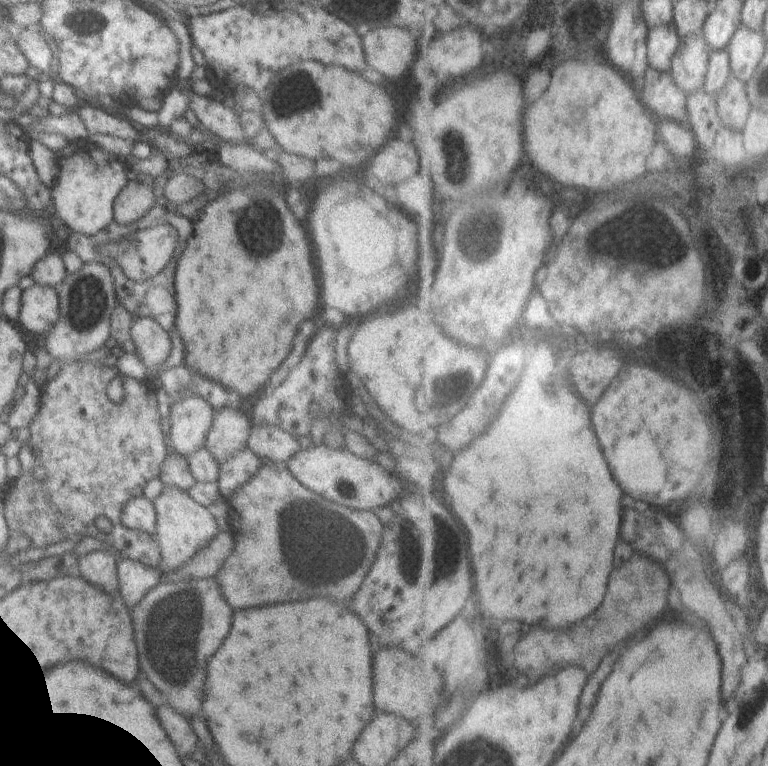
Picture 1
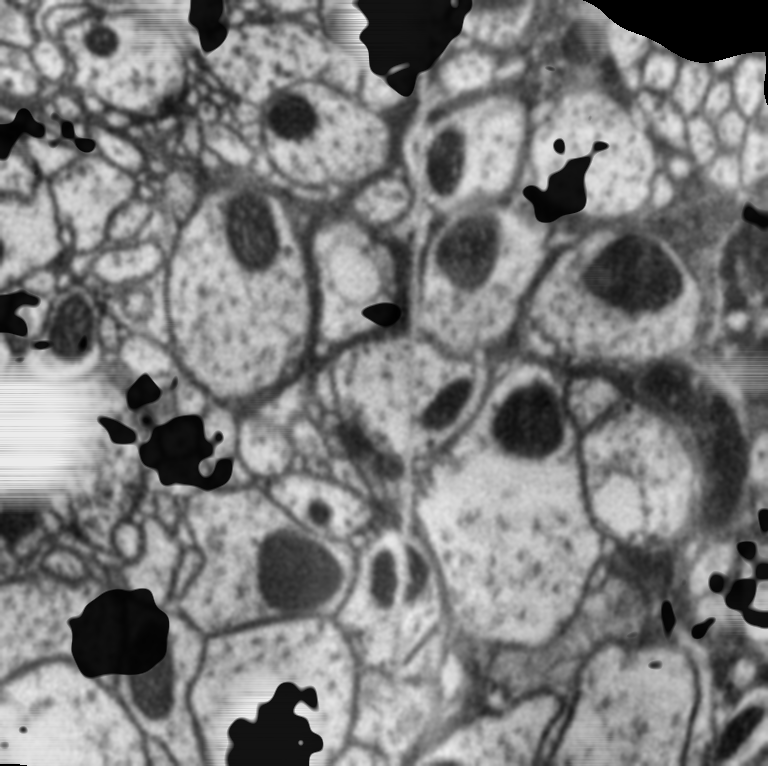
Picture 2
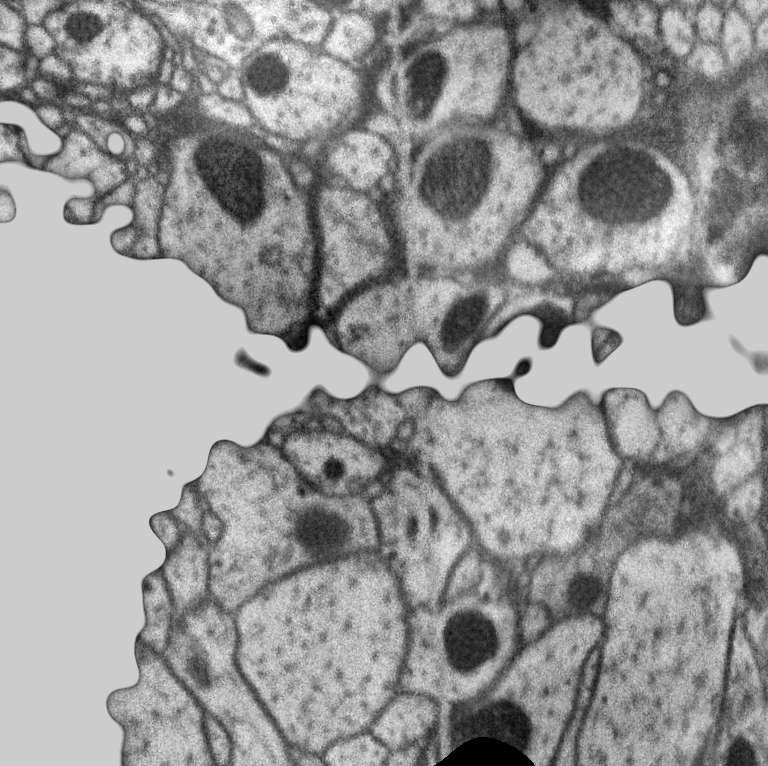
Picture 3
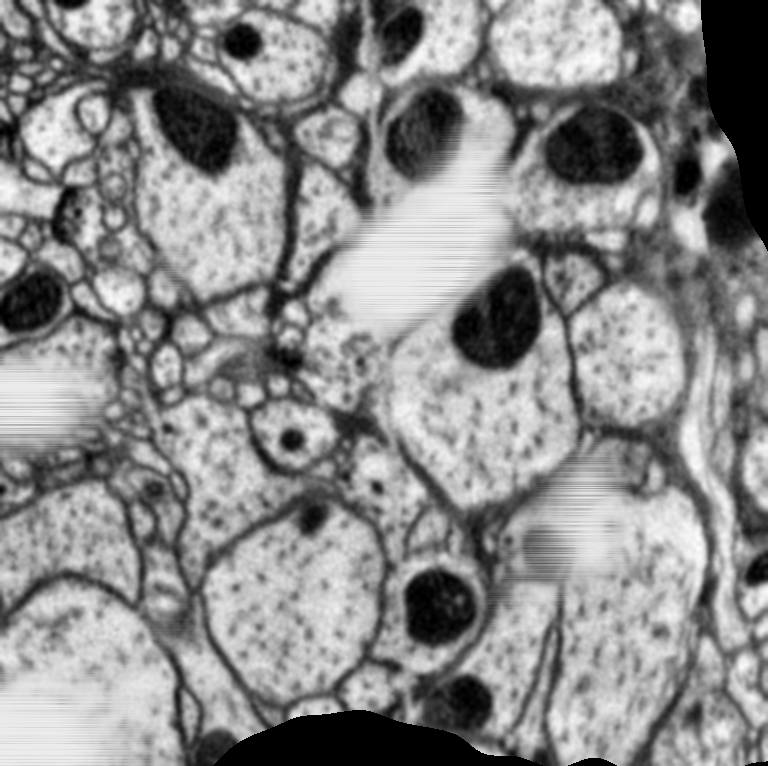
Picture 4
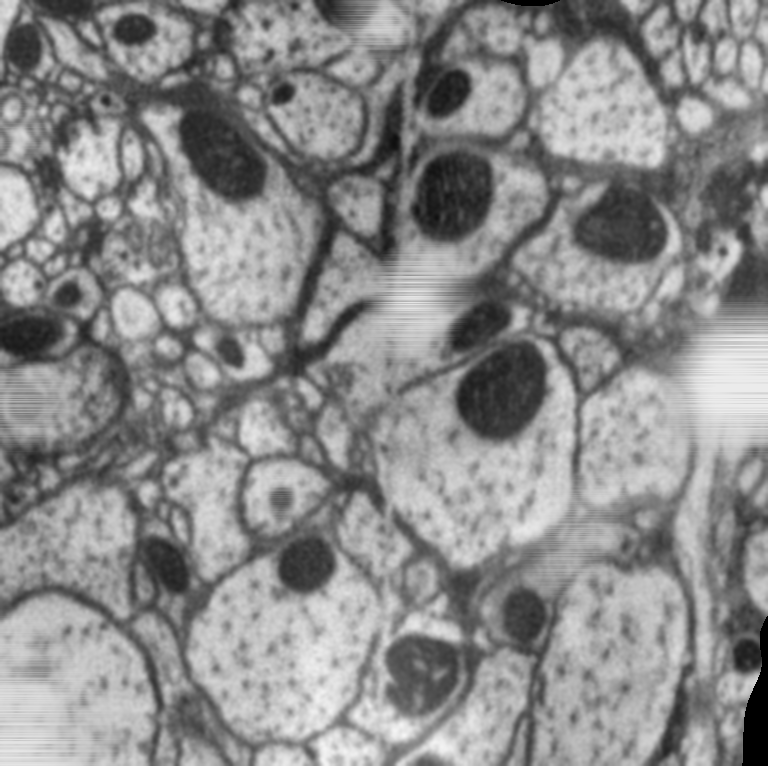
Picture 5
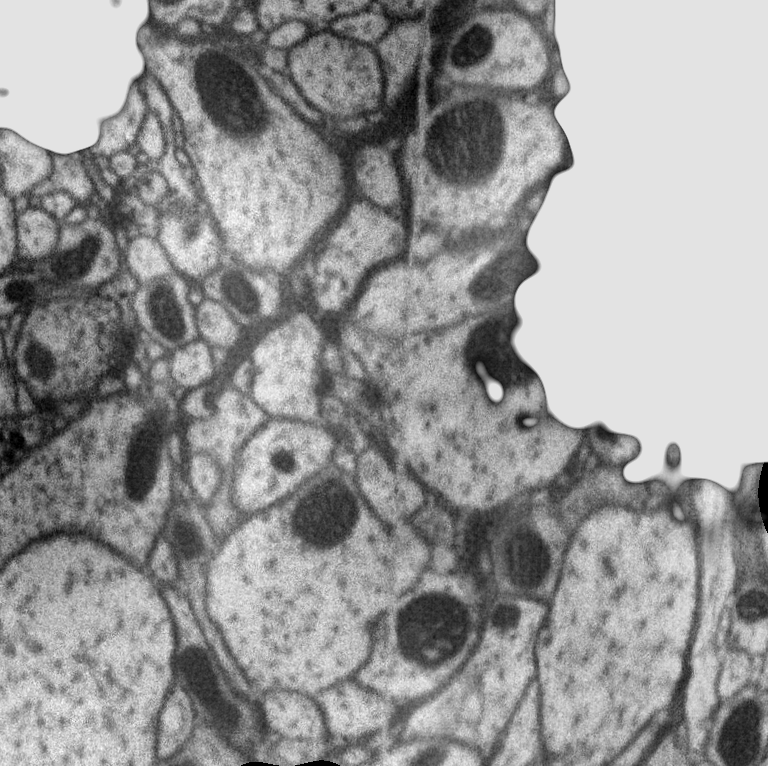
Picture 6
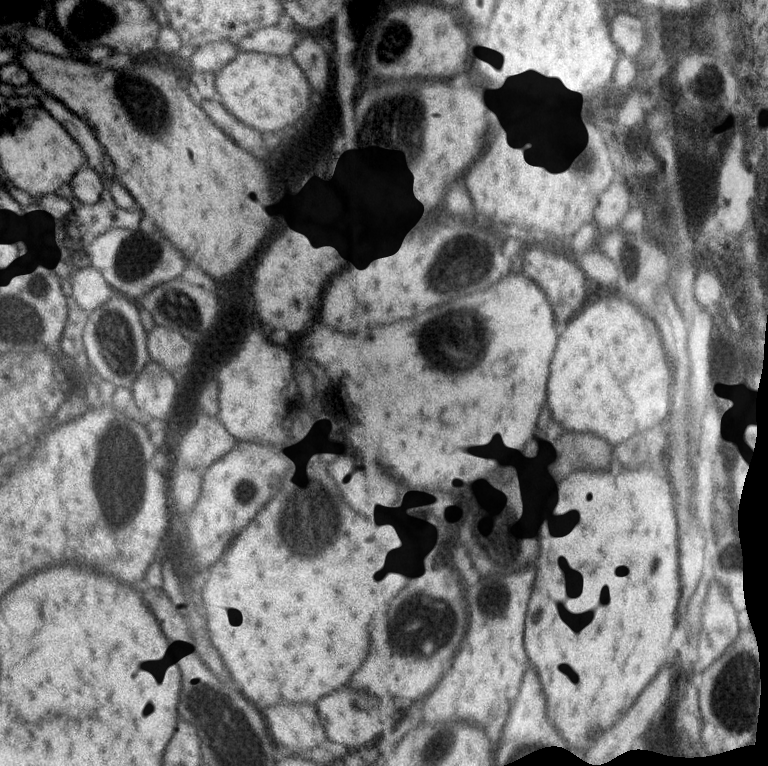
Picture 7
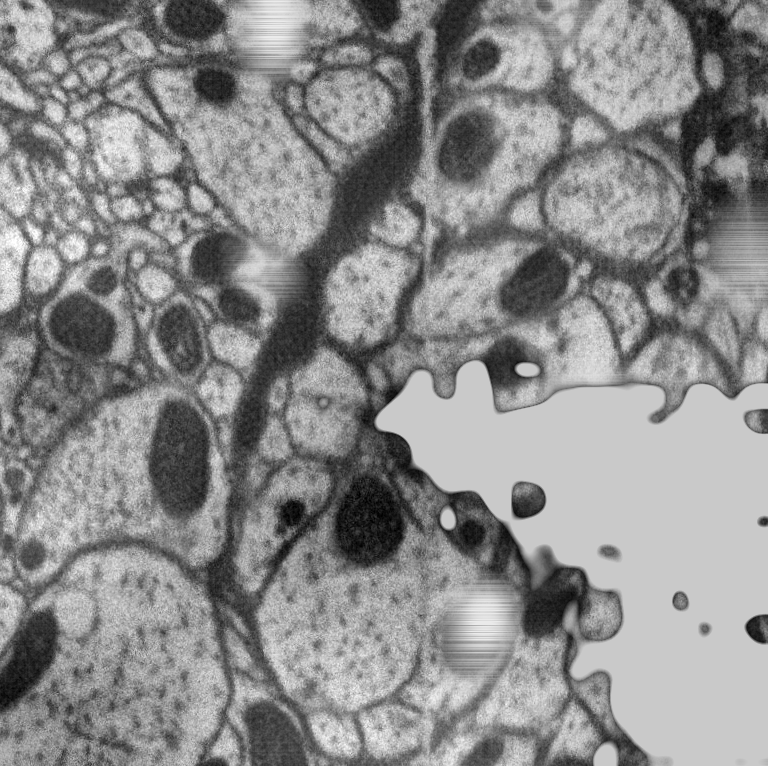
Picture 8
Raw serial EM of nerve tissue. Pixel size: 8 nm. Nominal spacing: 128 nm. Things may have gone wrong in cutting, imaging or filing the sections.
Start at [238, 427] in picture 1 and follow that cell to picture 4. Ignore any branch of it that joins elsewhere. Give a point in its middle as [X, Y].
[190, 333]

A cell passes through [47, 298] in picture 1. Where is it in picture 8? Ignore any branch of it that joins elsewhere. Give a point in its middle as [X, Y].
[44, 270]

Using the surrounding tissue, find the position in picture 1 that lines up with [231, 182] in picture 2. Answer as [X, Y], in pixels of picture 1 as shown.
[237, 159]

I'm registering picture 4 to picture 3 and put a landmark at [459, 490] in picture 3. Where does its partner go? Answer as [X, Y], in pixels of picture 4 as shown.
[426, 460]

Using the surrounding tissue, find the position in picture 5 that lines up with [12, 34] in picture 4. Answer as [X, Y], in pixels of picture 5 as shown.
[54, 62]

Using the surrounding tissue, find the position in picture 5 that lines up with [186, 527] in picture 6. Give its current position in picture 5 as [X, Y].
[175, 569]

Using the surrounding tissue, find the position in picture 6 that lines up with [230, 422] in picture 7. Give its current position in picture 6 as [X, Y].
[268, 398]

